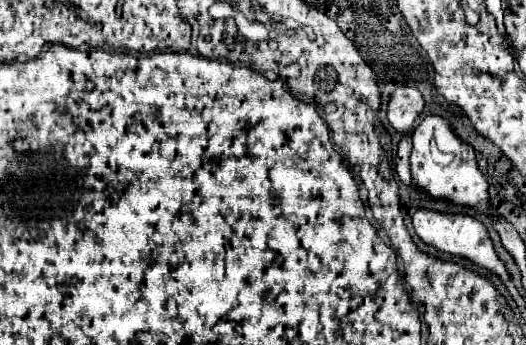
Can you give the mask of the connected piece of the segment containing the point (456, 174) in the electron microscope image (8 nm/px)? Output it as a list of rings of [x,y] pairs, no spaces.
[[[427,114],[421,124],[413,130],[413,152],[411,152],[411,174],[413,174],[413,182],[415,186],[427,190],[433,198],[447,198],[455,204],[463,204],[463,206],[471,206],[479,212],[489,214],[491,210],[491,202],[489,202],[489,182],[487,176],[481,172],[481,168],[477,166],[475,160],[475,152],[471,146],[467,146],[467,154],[465,156],[457,156],[453,162],[449,164],[437,164],[433,160],[431,154],[431,142],[435,138],[435,124],[439,124],[441,118],[439,114]]]

